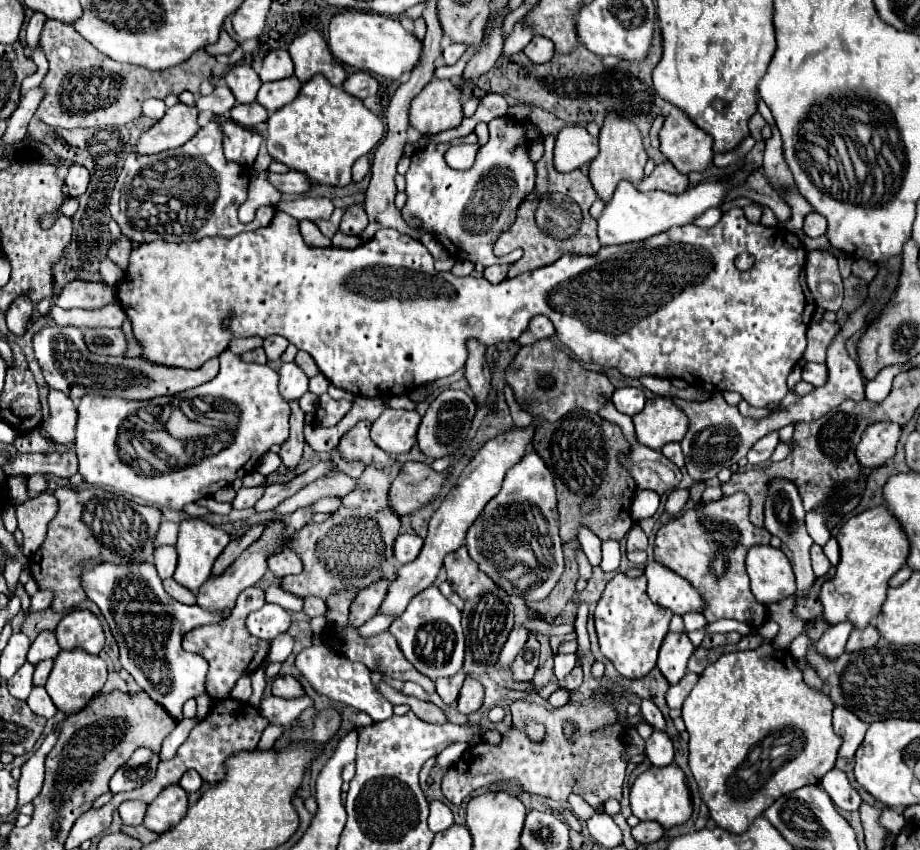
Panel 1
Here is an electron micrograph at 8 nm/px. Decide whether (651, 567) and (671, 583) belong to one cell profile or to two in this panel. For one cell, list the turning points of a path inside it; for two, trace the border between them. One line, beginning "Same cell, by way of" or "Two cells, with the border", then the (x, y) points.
Same cell, by way of (659, 579)

